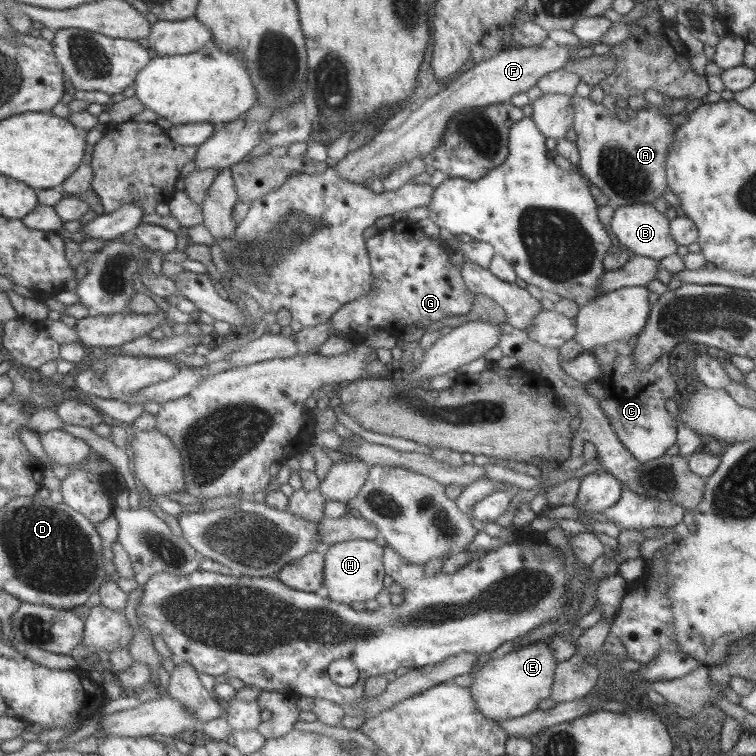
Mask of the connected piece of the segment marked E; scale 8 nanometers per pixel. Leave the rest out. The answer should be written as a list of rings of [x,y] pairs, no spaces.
[[[544,638],[520,645],[500,658],[489,658],[483,663],[471,676],[472,683],[468,687],[477,712],[493,721],[519,718],[536,710],[540,701],[548,699],[558,663],[549,646],[550,641]]]

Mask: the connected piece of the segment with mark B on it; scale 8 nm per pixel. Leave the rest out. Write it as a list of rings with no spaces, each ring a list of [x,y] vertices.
[[[633,204],[618,206],[611,218],[611,232],[617,237],[619,243],[627,247],[638,256],[660,261],[676,254],[677,244],[673,241],[669,231],[669,220],[655,210],[652,204]]]

